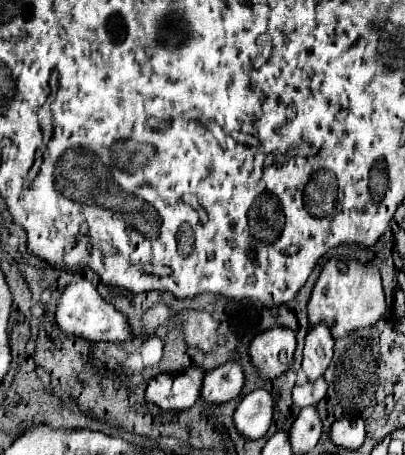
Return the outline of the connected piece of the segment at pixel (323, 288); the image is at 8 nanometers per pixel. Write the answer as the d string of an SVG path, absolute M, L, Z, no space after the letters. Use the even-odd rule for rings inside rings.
M332 257L324 265L312 289L312 297L308 303L308 317L310 317L310 327L314 327L320 321L326 321L332 327L334 337L340 339L354 329L362 329L376 323L382 317L384 309L386 309L386 295L382 287L380 269L376 265L370 265L370 261L360 263L358 259L350 259L350 269L342 271L338 267L338 259Z

